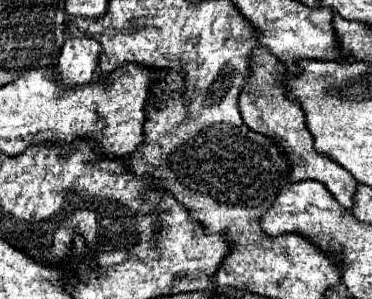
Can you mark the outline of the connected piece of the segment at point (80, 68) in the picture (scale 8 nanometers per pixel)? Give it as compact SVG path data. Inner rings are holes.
M75 36L69 38L63 48L61 56L57 60L57 78L65 82L65 86L73 88L83 82L91 82L99 78L97 62L99 62L101 46L87 38L87 36Z

